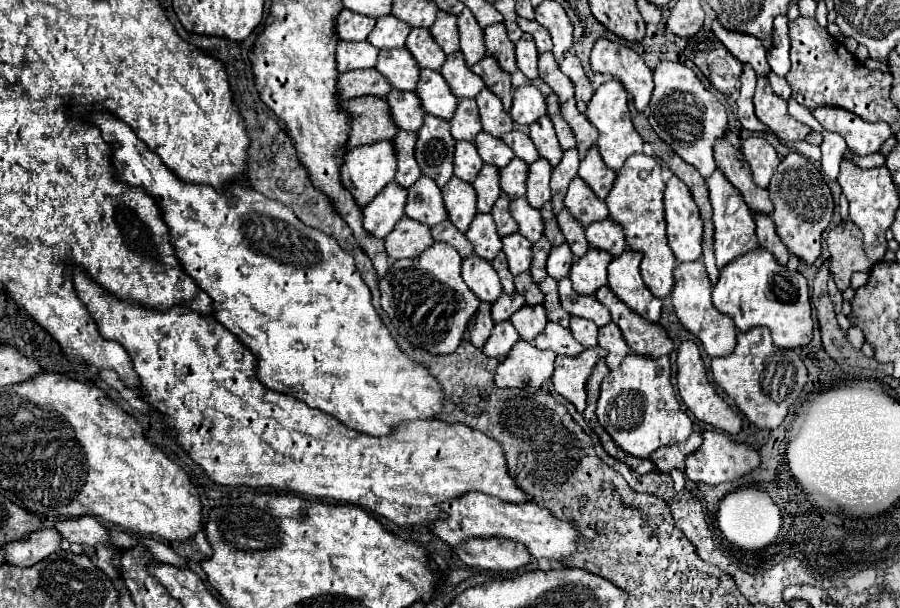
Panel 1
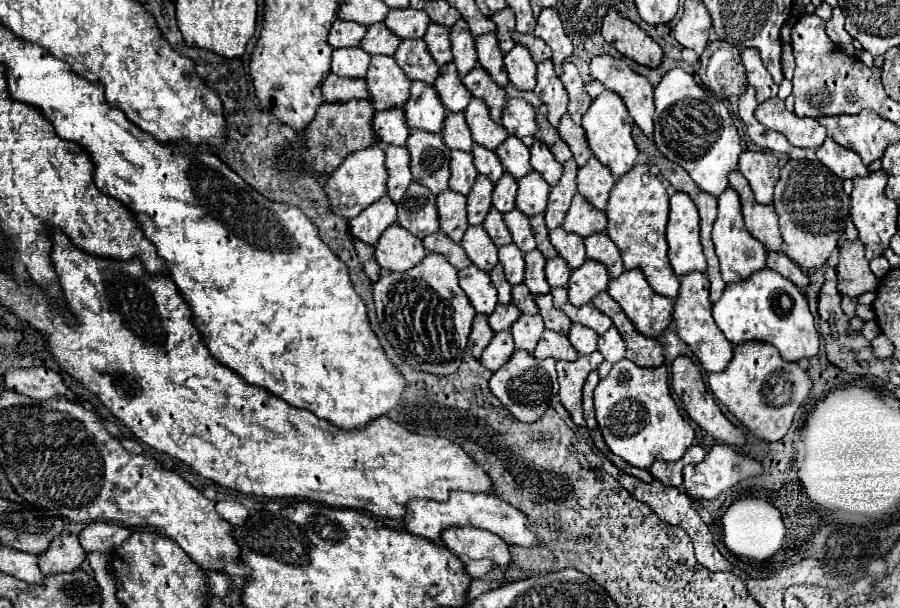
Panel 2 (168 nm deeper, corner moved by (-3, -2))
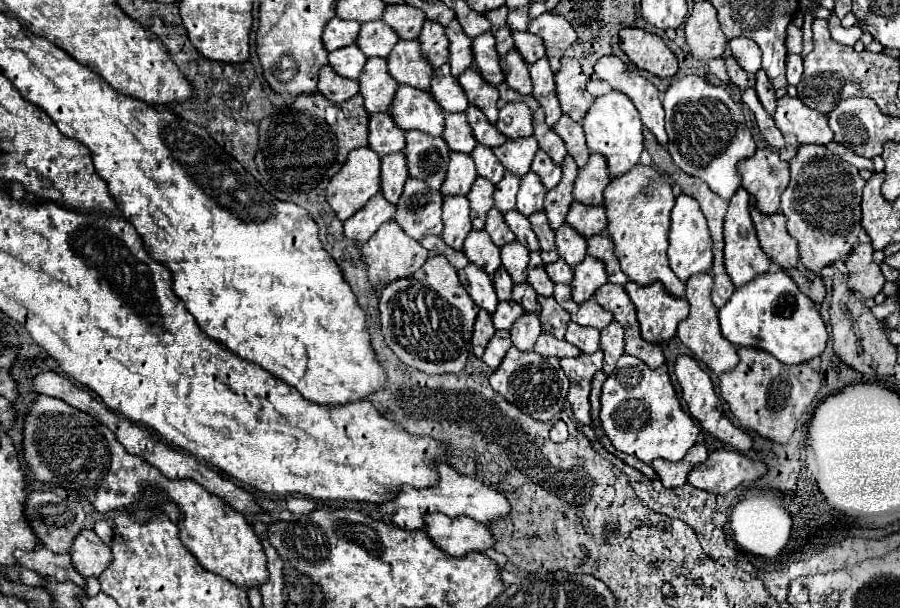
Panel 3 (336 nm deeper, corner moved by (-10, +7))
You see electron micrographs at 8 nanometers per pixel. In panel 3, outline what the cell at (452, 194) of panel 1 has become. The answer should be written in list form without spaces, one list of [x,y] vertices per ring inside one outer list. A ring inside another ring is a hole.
[[[446,196],[442,212],[442,240],[454,250],[462,250],[462,244],[472,230],[470,226],[470,202],[466,196]]]

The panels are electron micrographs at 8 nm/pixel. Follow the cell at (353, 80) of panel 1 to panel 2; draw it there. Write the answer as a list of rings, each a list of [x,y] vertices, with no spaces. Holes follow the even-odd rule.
[[[329,75],[323,81],[323,97],[325,101],[351,101],[351,99],[369,99],[369,91],[365,87],[365,79],[349,79],[339,75]]]

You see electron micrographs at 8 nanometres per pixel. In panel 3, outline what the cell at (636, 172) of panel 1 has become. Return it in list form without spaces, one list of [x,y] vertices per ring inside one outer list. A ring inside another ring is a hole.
[[[636,164],[624,176],[614,178],[604,190],[604,208],[608,214],[606,232],[614,242],[614,254],[622,272],[640,286],[662,282],[668,294],[684,296],[686,286],[676,278],[676,274],[672,274],[666,258],[672,206],[672,186],[658,174],[654,166]]]

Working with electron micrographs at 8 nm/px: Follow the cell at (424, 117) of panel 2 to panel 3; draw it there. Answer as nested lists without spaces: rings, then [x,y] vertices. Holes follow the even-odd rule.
[[[398,86],[390,116],[394,118],[396,126],[406,130],[420,130],[430,136],[440,136],[444,130],[444,112],[426,90],[416,90],[412,86]]]

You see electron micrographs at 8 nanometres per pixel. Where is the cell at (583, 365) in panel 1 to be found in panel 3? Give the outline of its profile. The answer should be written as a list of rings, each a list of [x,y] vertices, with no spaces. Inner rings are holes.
[[[600,350],[594,354],[580,354],[578,358],[564,358],[560,360],[562,370],[570,380],[568,402],[572,404],[572,412],[580,424],[590,426],[590,382],[592,376],[602,368],[602,354]]]

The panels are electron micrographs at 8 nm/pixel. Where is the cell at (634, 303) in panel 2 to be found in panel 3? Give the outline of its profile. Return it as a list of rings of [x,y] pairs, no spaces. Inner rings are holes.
[[[628,282],[626,292],[636,306],[640,332],[646,342],[658,344],[666,342],[676,334],[680,320],[688,316],[688,300],[670,296],[660,282],[650,286],[638,286],[636,282]]]

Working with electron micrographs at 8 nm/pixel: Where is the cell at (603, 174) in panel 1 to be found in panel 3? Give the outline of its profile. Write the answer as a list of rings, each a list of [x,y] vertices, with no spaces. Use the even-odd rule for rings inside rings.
[[[590,154],[586,166],[578,170],[578,178],[574,182],[572,196],[582,204],[602,204],[602,192],[610,184],[606,160],[600,154]]]

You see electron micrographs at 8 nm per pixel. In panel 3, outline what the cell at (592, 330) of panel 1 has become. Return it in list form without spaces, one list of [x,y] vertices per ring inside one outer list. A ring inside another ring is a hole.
[[[574,322],[568,324],[566,336],[564,336],[570,344],[574,344],[576,348],[580,348],[582,354],[592,354],[598,350],[600,346],[600,332],[596,328],[588,328],[588,326],[576,326]]]

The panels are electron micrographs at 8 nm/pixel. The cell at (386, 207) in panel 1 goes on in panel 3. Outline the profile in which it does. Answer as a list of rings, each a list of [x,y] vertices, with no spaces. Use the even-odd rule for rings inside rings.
[[[376,194],[364,210],[358,210],[352,218],[344,222],[344,236],[354,242],[366,242],[382,222],[390,220],[396,212],[396,206],[390,204],[382,194]]]

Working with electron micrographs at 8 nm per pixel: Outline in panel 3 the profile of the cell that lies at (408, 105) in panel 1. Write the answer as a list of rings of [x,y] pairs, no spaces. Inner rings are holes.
[[[388,112],[370,114],[368,130],[370,130],[368,146],[378,156],[386,156],[386,154],[404,150],[404,136],[406,136],[406,132],[396,128],[396,122],[392,120],[392,116]]]

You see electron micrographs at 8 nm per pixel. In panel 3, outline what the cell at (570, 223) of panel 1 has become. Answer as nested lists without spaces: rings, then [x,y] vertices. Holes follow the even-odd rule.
[[[568,224],[556,230],[556,248],[568,266],[576,266],[586,258],[586,240]]]

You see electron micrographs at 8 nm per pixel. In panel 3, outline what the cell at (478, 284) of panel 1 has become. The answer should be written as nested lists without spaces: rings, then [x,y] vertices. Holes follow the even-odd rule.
[[[468,264],[466,268],[462,268],[458,272],[458,278],[476,306],[488,310],[488,314],[492,314],[496,310],[496,304],[498,304],[496,292],[494,292],[490,276],[484,270],[480,270],[474,264]]]

